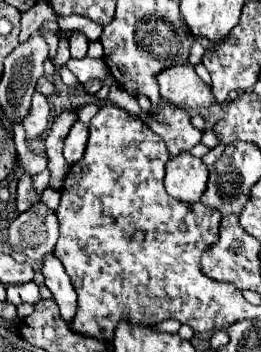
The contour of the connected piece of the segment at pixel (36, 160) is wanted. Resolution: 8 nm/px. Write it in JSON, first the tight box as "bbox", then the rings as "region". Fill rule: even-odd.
{"bbox":[18,147,46,175],"region":[[[20,147],[18,151],[20,155],[20,165],[24,169],[24,173],[28,175],[38,175],[40,171],[46,169],[46,155],[36,155],[36,153],[30,153],[26,147]]]}

